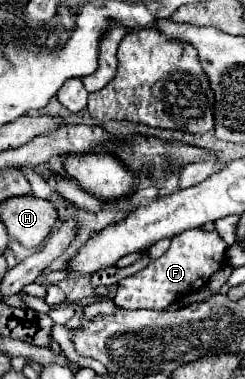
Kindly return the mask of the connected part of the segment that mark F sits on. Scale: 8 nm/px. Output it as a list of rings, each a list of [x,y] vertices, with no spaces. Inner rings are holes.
[[[193,228],[189,232],[181,232],[173,236],[169,250],[161,258],[155,258],[145,270],[127,276],[117,284],[117,294],[113,302],[119,308],[127,308],[127,310],[137,310],[137,308],[165,310],[183,294],[203,288],[211,278],[211,274],[223,266],[225,250],[227,244],[225,240],[221,240],[221,236],[217,236],[215,230],[207,232],[203,228]]]

